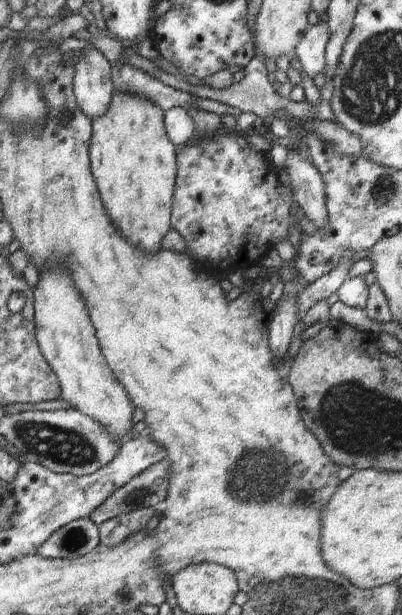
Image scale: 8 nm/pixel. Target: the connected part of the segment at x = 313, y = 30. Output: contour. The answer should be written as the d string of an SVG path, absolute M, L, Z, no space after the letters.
M326 20L308 25L302 39L294 48L294 55L300 61L303 72L313 79L314 75L323 73L325 64L325 47L330 37L329 25Z

